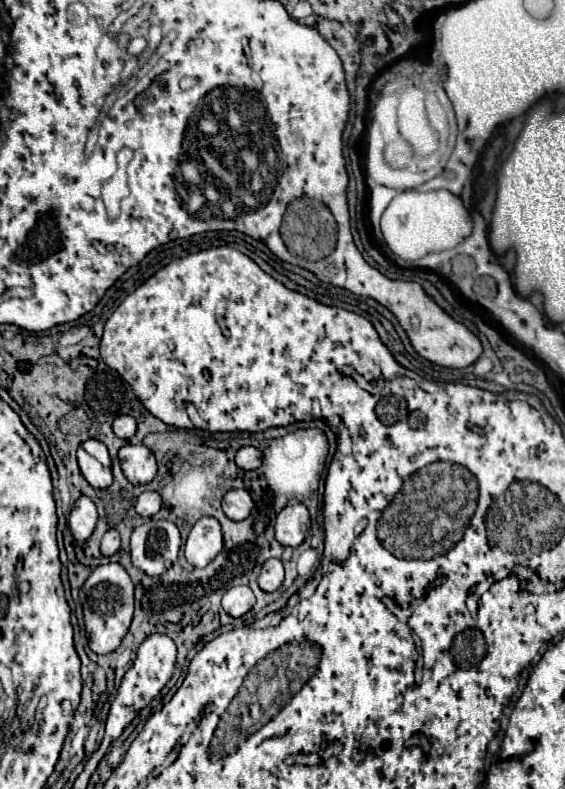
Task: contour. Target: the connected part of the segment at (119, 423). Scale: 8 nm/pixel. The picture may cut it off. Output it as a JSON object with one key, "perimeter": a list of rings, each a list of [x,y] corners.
{"perimeter":[[[120,415],[114,419],[114,433],[122,439],[130,439],[136,433],[136,419],[132,415]]]}

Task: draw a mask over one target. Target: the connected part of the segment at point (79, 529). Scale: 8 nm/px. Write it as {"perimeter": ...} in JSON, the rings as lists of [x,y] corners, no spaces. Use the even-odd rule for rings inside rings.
{"perimeter":[[[80,497],[74,507],[72,507],[72,513],[68,517],[68,527],[74,535],[74,539],[78,541],[86,541],[94,527],[96,527],[96,521],[98,521],[98,513],[96,513],[96,505],[92,503],[90,497]]]}

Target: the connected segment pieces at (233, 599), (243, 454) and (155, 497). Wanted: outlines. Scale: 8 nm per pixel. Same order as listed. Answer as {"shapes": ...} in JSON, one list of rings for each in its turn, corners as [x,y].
{"shapes":[[[[232,587],[222,597],[222,607],[232,617],[242,617],[254,607],[254,603],[256,603],[256,597],[250,587]]],[[[242,447],[242,449],[238,449],[236,465],[240,469],[250,471],[250,469],[260,467],[260,463],[262,463],[262,451],[260,449],[256,449],[256,447]]],[[[144,491],[142,495],[138,495],[136,501],[136,513],[142,517],[152,517],[160,511],[162,507],[162,497],[156,491]]]]}

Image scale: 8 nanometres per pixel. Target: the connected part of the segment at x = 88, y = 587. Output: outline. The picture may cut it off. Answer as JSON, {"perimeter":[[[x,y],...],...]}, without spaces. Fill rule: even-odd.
{"perimeter":[[[120,563],[98,565],[90,573],[90,577],[82,585],[82,609],[84,609],[90,649],[98,655],[106,655],[118,649],[122,637],[130,627],[134,613],[134,583]]]}

